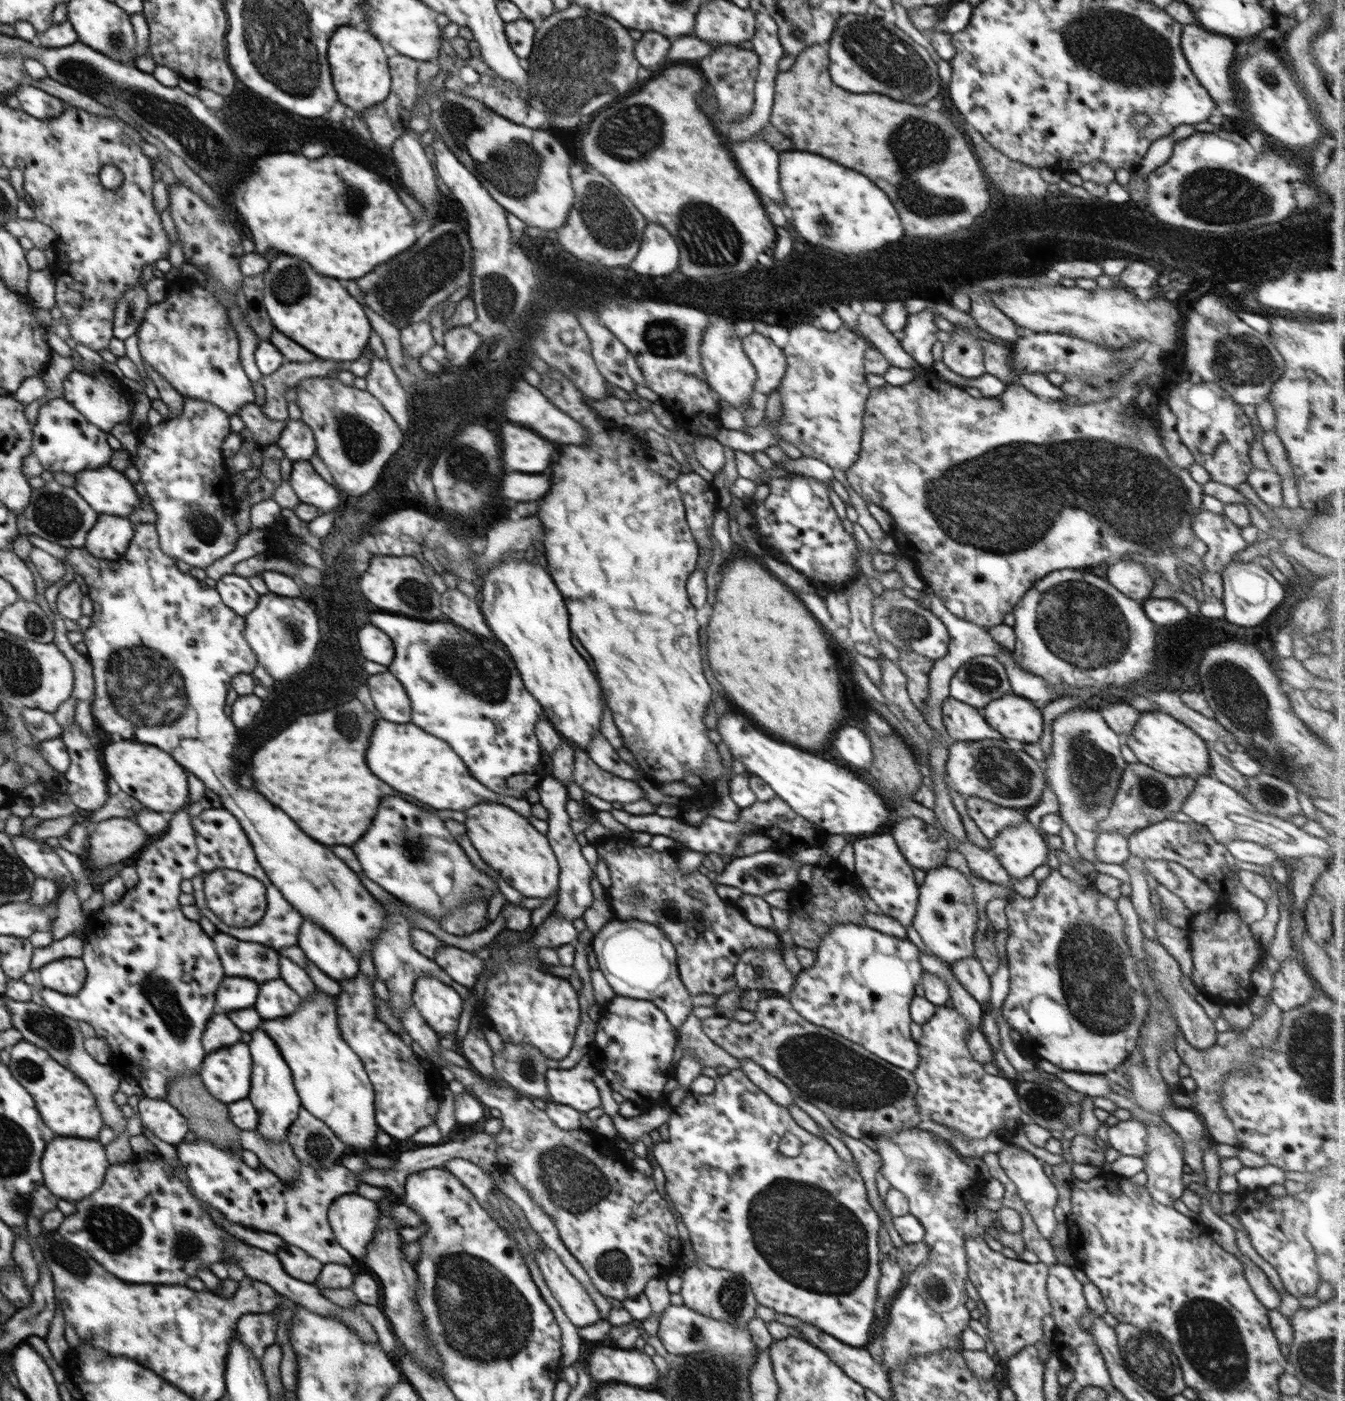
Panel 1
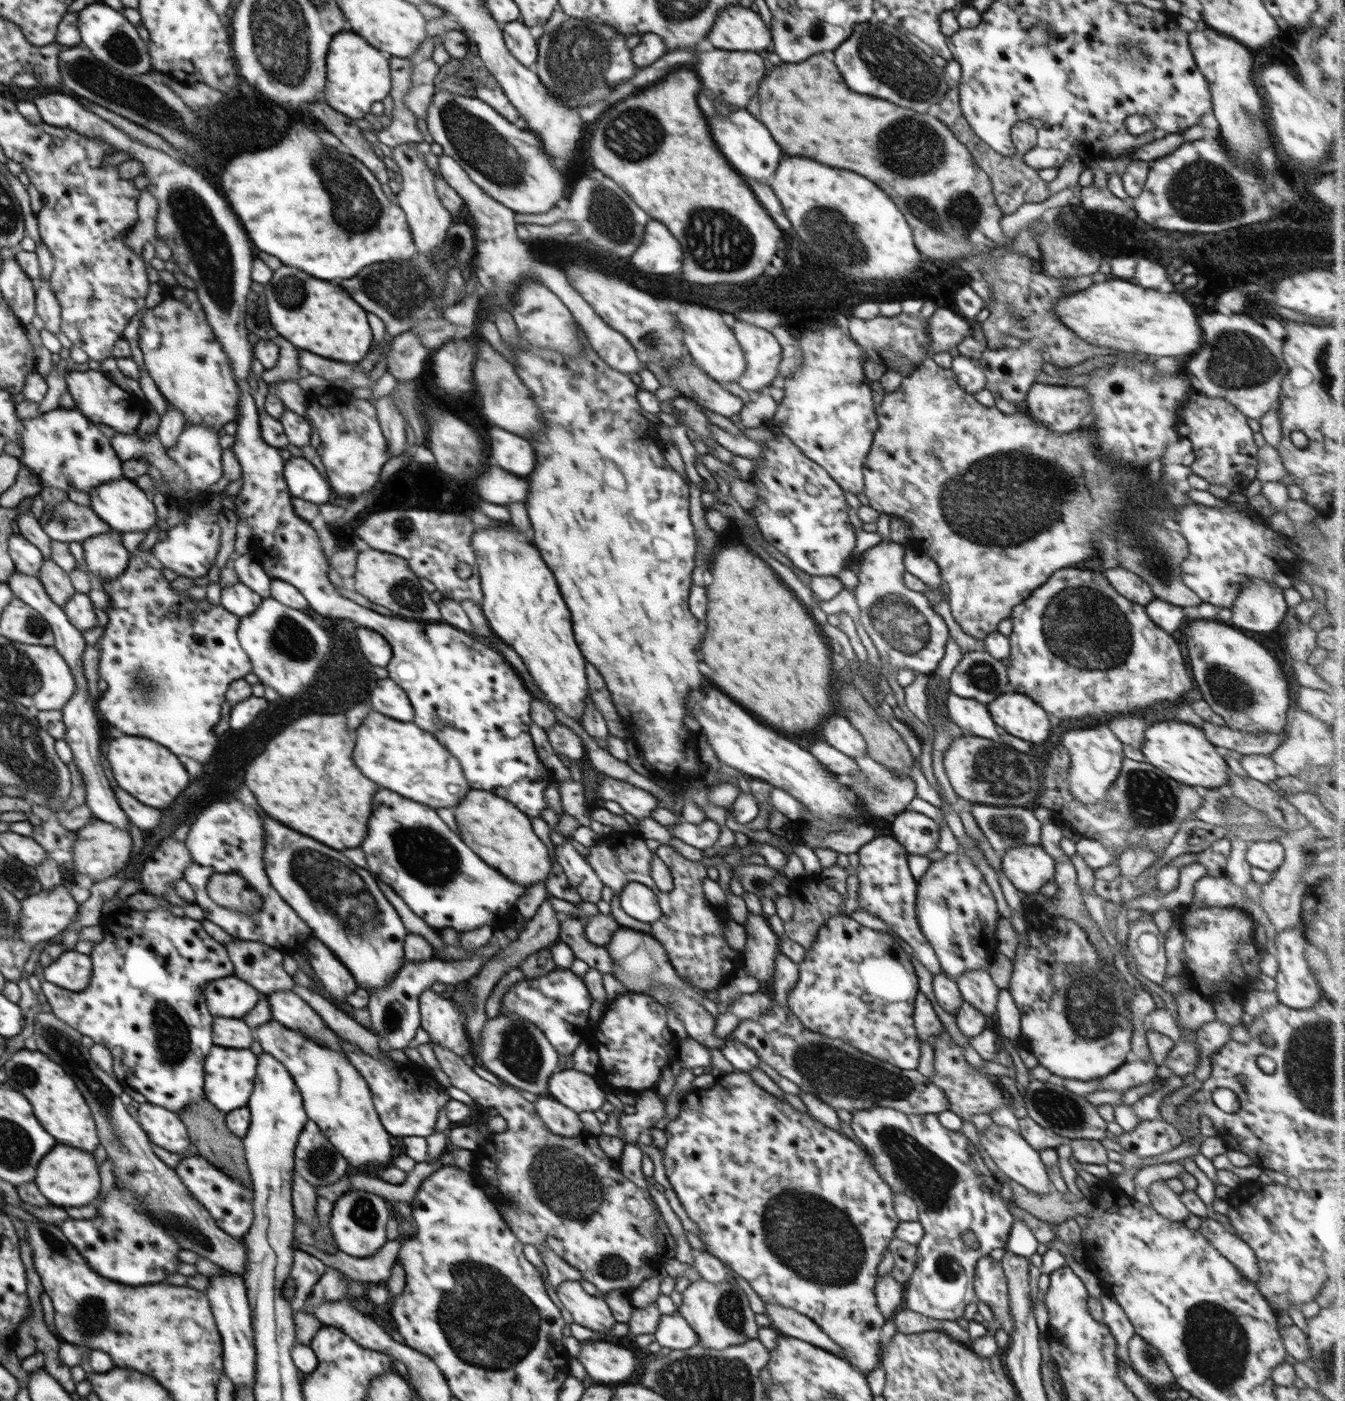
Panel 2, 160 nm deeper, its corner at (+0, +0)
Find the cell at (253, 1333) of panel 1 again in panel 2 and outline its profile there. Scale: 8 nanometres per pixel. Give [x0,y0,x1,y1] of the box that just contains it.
[290,1248,328,1312]

